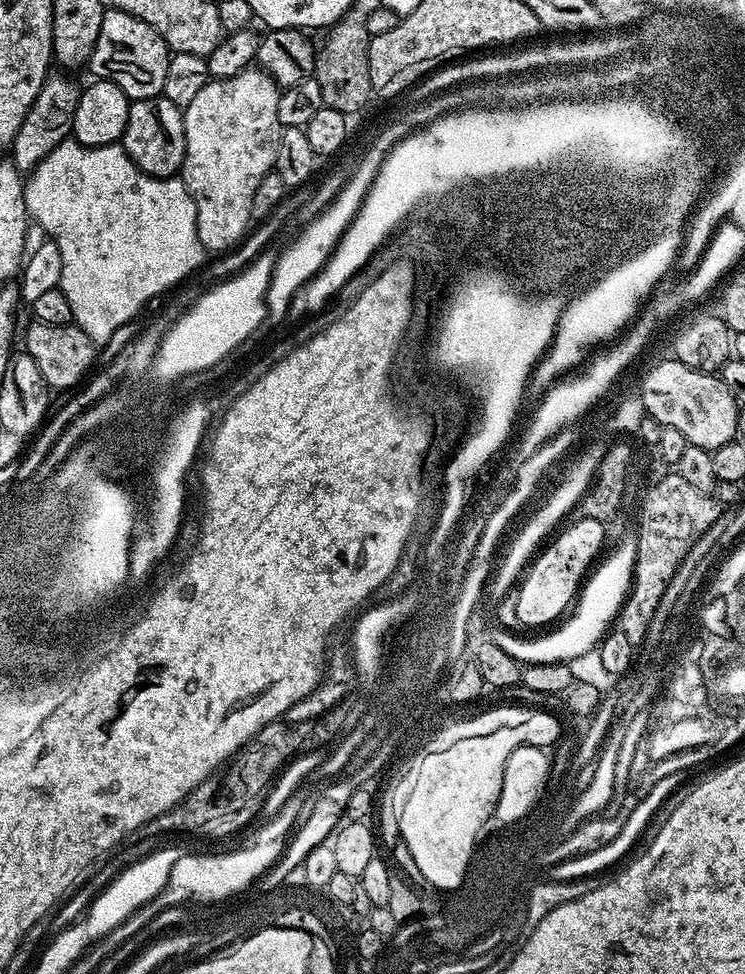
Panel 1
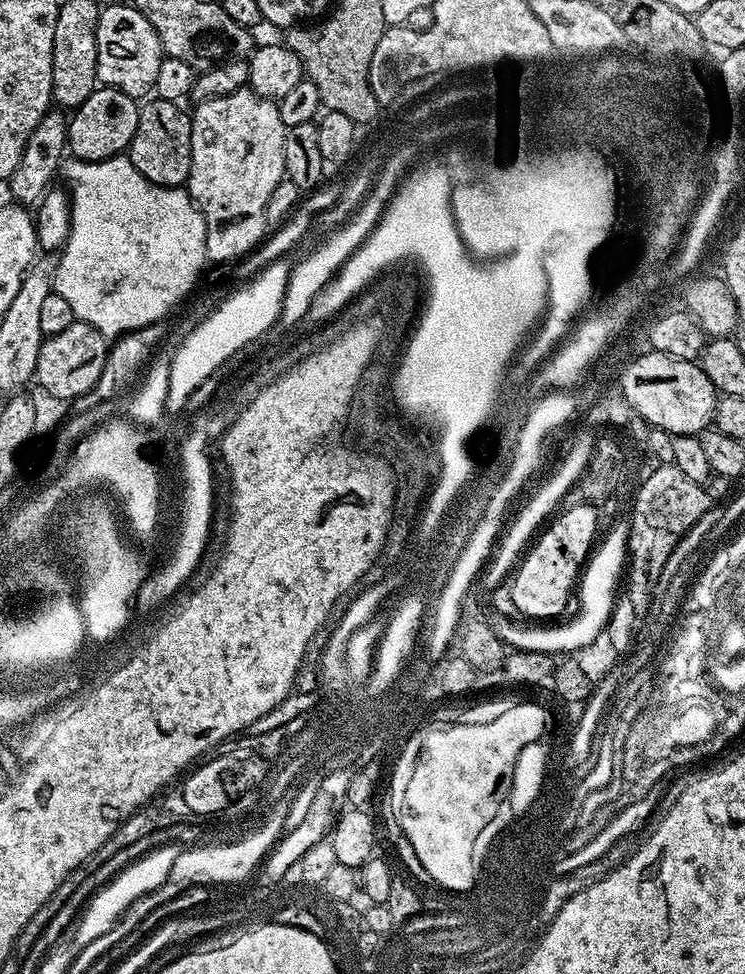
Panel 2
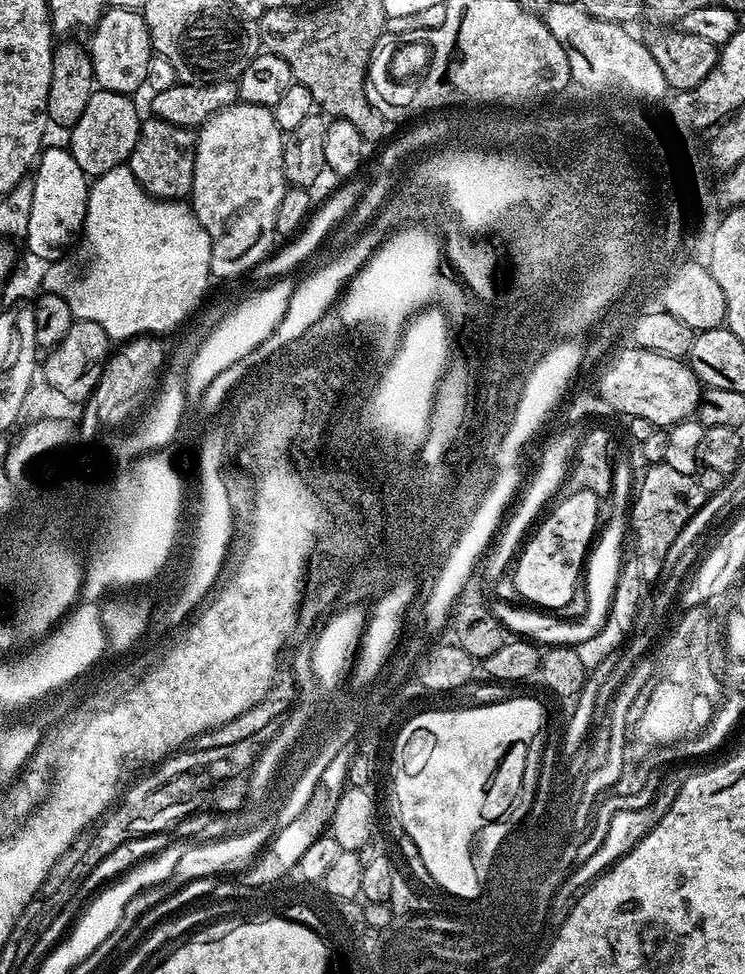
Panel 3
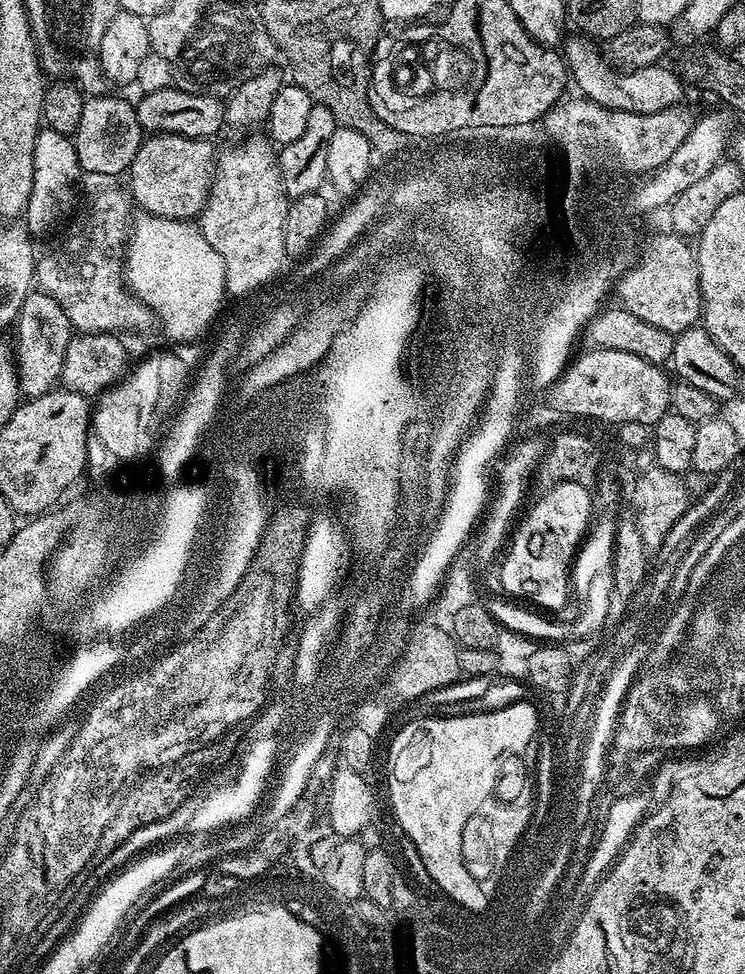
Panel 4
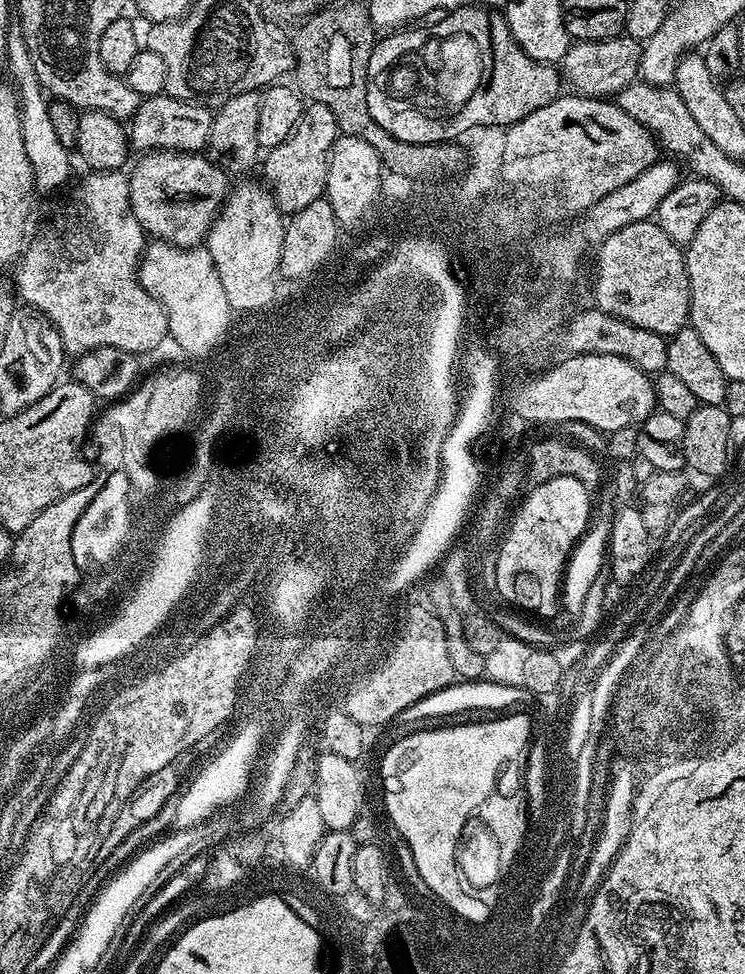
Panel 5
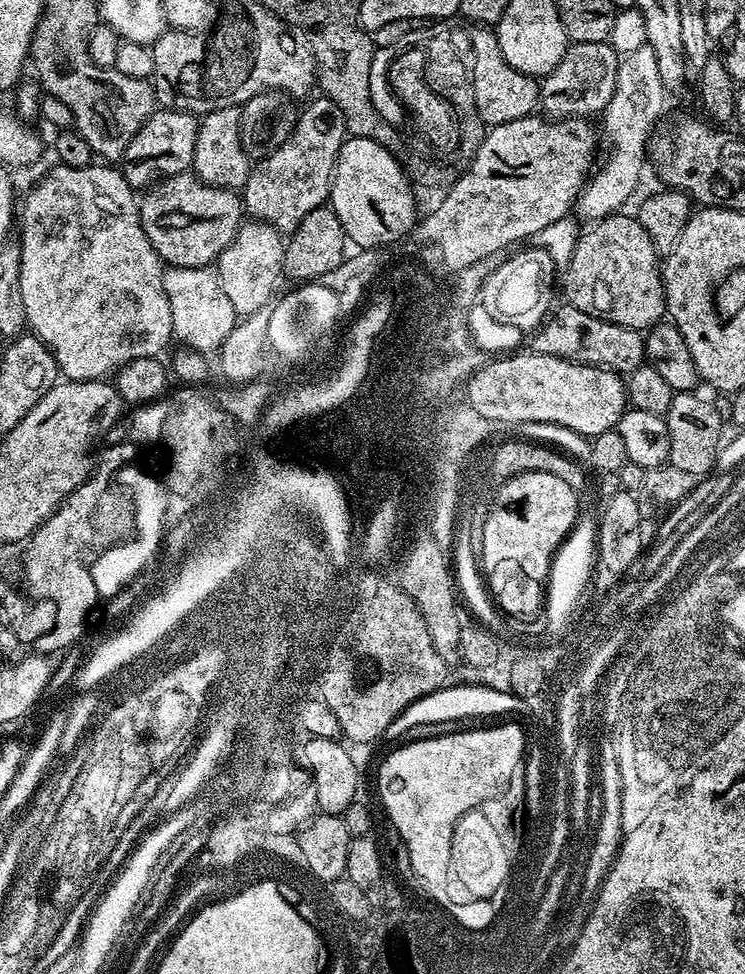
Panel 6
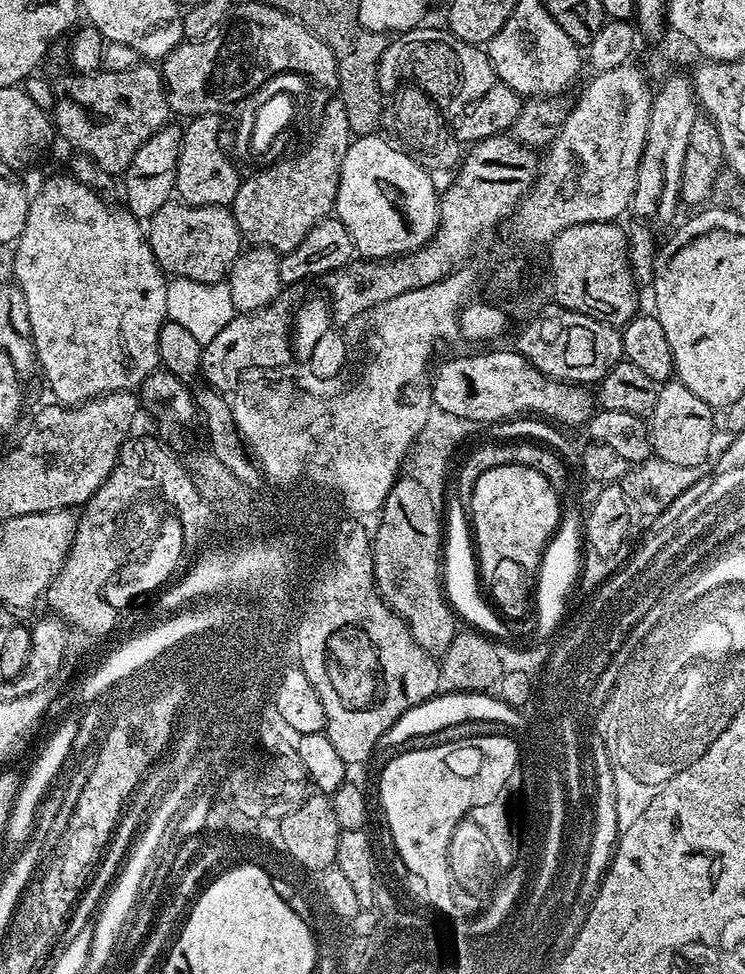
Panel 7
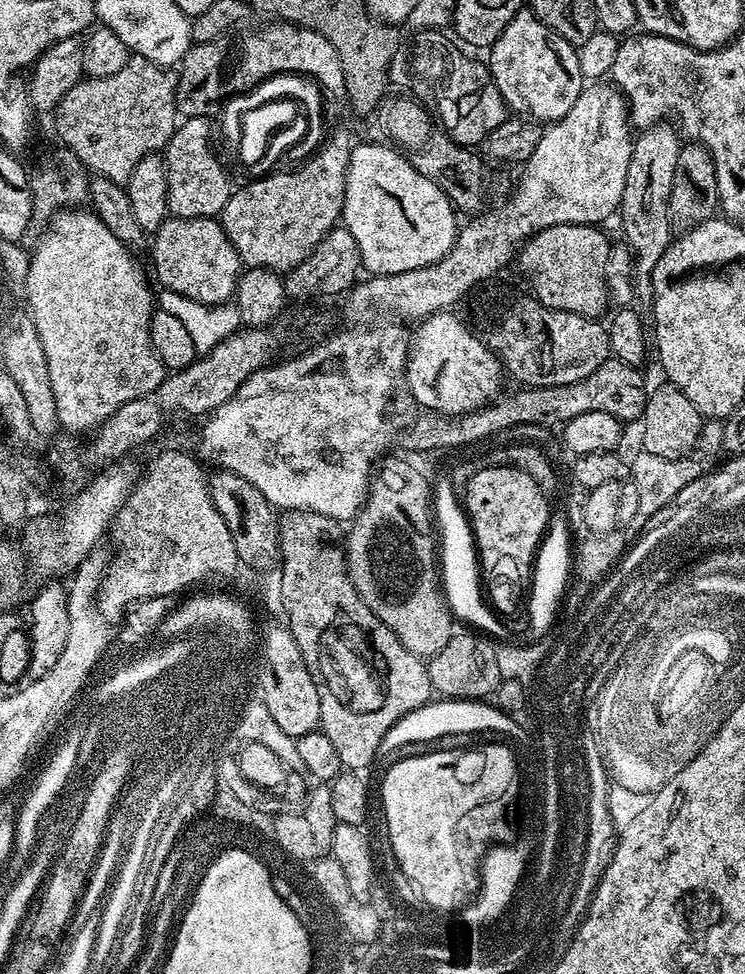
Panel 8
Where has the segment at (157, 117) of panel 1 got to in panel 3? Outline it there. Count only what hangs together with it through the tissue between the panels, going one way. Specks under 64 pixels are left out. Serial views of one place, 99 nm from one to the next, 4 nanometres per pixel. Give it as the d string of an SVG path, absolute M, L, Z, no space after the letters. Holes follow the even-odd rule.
M148 118L140 125L137 144L126 161L134 178L146 191L160 200L179 200L191 197L196 157L196 132L174 126L165 120Z

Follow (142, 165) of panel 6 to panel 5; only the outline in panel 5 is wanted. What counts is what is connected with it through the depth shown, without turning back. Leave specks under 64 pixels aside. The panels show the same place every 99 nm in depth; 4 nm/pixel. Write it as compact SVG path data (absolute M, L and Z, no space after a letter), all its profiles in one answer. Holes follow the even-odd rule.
M167 94L141 99L138 110L130 121L130 144L137 153L145 152L200 152L210 138L213 109L202 104L191 104Z

